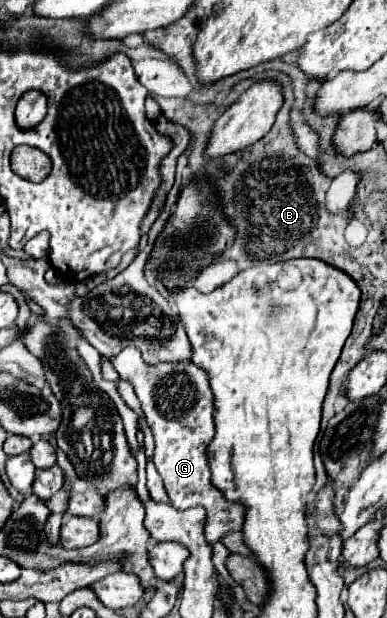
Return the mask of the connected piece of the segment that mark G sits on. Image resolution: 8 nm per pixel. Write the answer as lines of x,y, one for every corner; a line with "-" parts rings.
135,347
123,349
117,357
111,359
111,363
121,379
133,383
135,393
141,401
141,409
155,439
153,463
163,479
171,505
177,509
189,509
197,505
205,507
205,539
209,543
219,541
229,531
239,531
243,525
243,507
239,503
229,503
223,493
211,485
209,479
211,471
205,451
215,435
215,409
207,373
189,361
159,361
155,365
149,365
143,361
139,349

